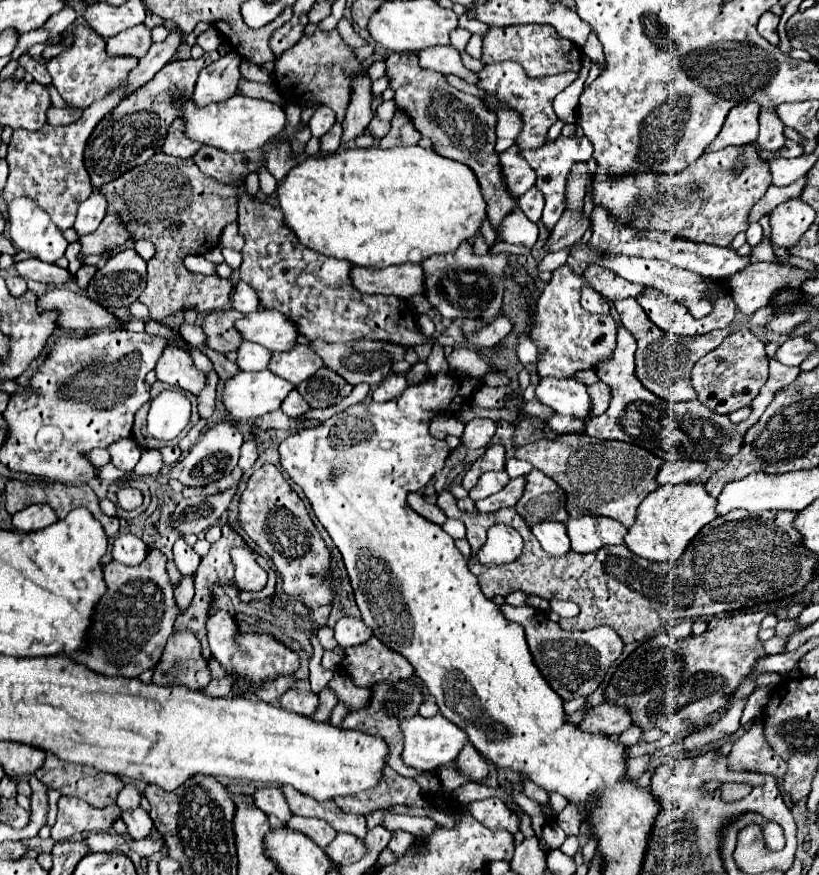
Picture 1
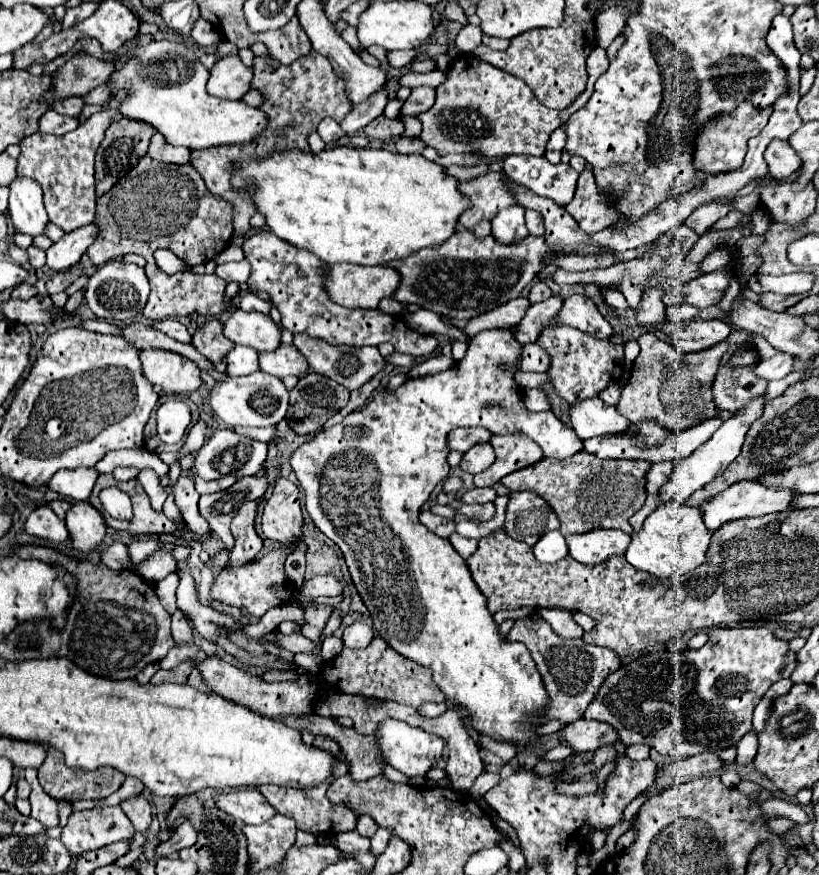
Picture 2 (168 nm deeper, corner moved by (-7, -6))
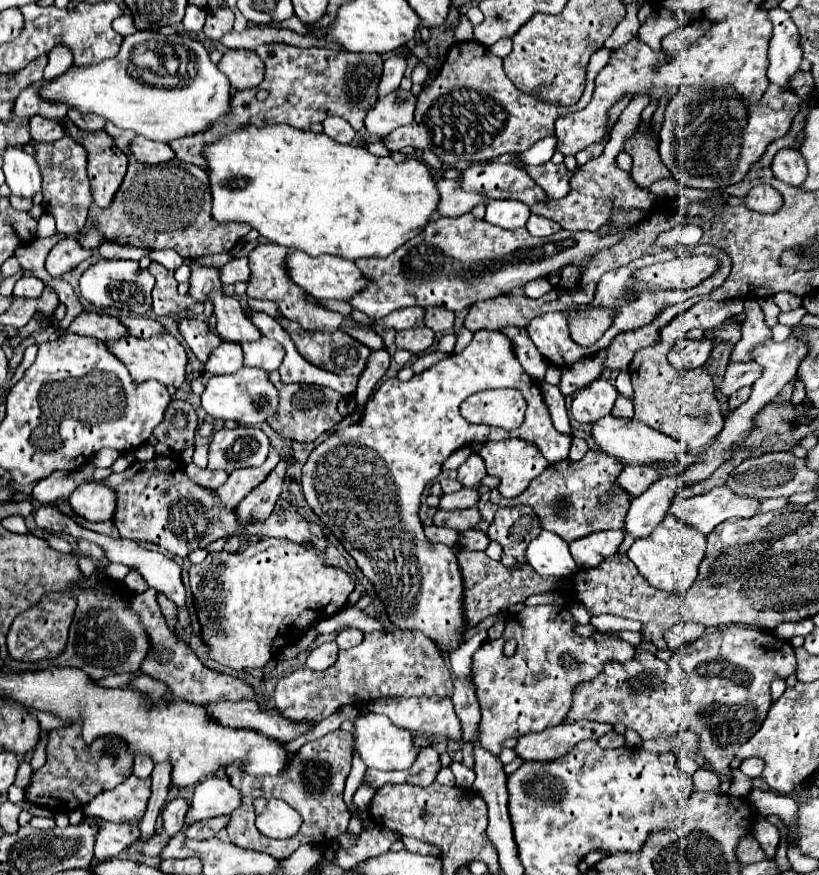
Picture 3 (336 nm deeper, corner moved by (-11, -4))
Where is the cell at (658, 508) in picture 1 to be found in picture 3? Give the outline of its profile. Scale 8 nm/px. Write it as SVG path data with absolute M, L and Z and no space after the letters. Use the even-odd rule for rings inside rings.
M665 517L657 529L643 537L637 539L631 549L627 551L629 559L637 565L639 573L657 589L663 591L687 591L691 583L697 577L697 569L705 557L705 541L707 537L699 533L697 529L691 529L689 525L683 525L681 521L675 521L675 517Z

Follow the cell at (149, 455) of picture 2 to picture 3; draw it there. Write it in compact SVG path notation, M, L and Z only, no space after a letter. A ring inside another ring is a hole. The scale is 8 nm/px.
M101 449L95 457L93 457L93 463L97 465L97 467L111 467L113 465L113 461L119 457L119 453L117 451L111 451L111 449Z

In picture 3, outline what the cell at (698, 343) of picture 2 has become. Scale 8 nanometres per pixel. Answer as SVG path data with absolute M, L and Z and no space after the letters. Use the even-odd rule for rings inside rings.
M681 337L675 343L673 351L669 353L669 359L679 371L689 371L693 367L705 365L713 347L715 347L715 343L711 337L703 337L701 341L691 341L687 337Z

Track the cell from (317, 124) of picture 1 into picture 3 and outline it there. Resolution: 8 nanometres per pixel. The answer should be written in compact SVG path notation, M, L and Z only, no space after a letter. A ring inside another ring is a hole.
M327 117L323 121L323 127L325 135L329 135L337 143L351 143L351 139L355 137L353 127L343 117Z

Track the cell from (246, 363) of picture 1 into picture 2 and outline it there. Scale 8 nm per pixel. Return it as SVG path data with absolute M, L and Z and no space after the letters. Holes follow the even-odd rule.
M235 345L223 359L227 363L227 375L239 377L239 375L249 375L251 371L257 371L259 365L255 363L255 359L257 359L257 351L251 351L251 347Z

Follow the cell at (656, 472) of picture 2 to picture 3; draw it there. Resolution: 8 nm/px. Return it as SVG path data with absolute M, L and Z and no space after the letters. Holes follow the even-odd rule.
M627 465L619 475L619 485L633 497L645 493L659 479L659 469L655 465Z

